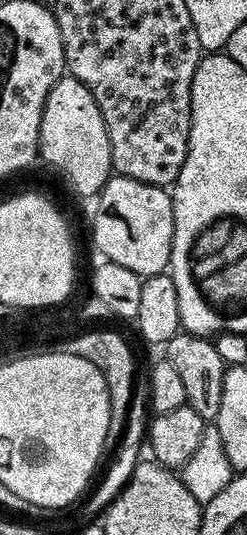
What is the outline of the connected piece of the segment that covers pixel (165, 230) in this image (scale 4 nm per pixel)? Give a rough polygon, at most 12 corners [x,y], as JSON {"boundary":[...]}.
{"boundary":[[114,173],[95,203],[101,257],[168,268],[173,197]]}

